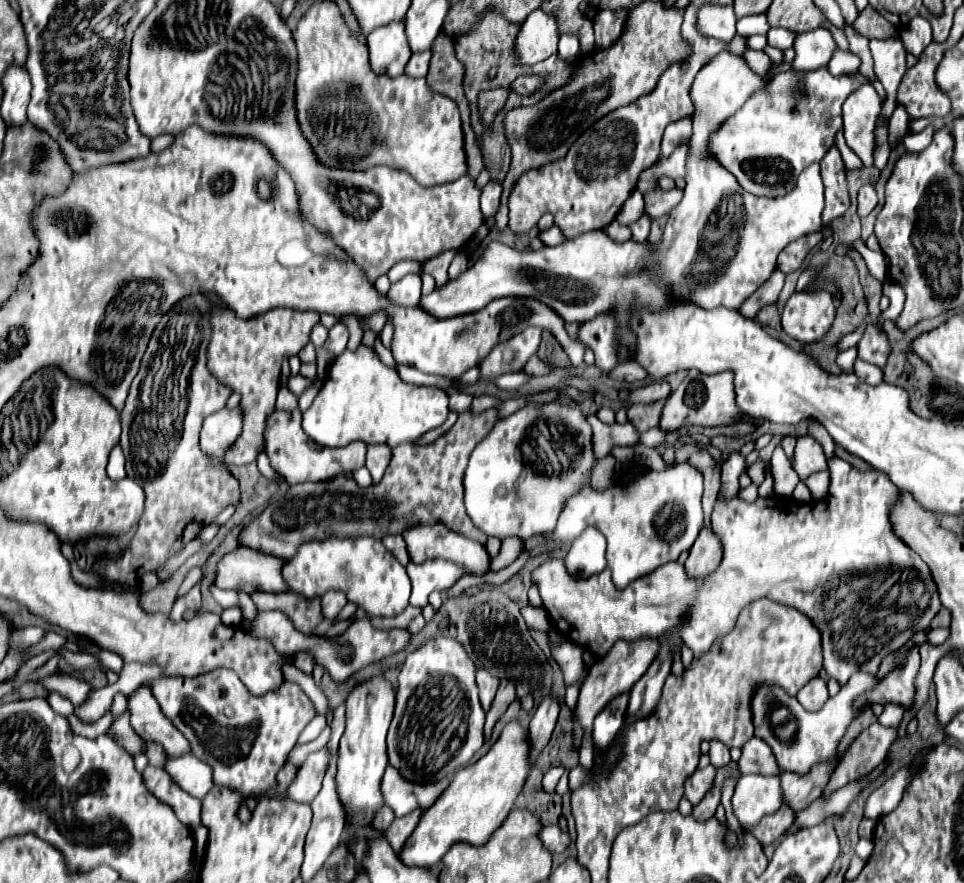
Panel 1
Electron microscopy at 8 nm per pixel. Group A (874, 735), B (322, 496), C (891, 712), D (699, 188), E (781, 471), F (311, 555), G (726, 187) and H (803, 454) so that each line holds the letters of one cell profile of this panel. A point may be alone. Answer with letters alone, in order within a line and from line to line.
A
B
C
D G
E
F
H

